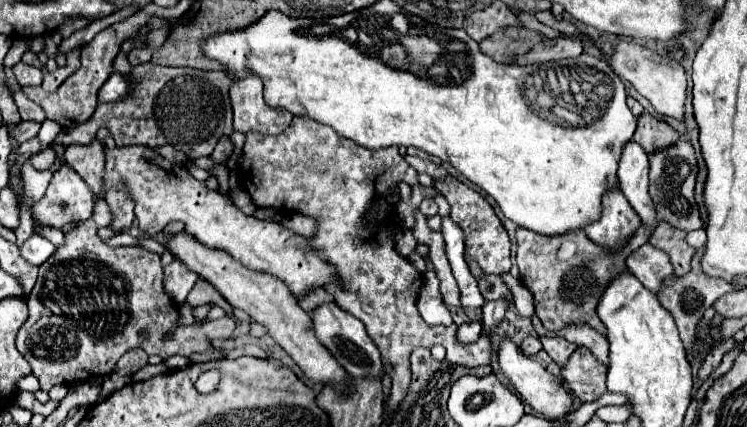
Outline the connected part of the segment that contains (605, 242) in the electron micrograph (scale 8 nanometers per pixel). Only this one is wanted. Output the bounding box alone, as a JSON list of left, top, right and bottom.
[586,186,640,248]

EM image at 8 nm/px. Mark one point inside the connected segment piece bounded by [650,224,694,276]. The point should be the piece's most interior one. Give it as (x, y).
(665, 237)

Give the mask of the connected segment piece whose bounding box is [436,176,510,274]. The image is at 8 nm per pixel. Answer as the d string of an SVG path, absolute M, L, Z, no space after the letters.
M448 176L444 180L436 180L436 188L442 192L442 196L450 204L450 218L464 230L464 242L466 242L466 258L472 258L480 264L484 274L504 274L510 270L510 238L506 228L502 226L500 218L496 216L494 208L488 204L484 196L480 196L476 190L468 188L464 182L456 182L456 178Z

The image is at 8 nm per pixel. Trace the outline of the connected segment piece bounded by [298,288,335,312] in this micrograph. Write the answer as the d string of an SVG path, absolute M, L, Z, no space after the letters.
M318 288L316 291L312 291L298 300L299 306L306 312L312 311L324 302L335 302L335 300L334 297L323 288Z

